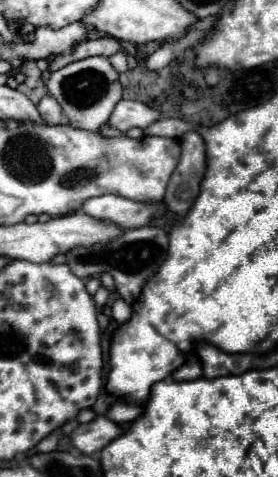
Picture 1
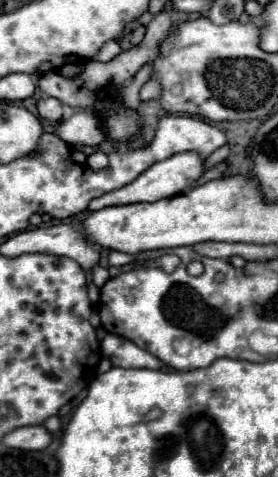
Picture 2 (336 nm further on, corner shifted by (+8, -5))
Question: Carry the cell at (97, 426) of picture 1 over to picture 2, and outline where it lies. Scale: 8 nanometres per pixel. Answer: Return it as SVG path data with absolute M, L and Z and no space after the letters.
M32 425L32 427L20 427L16 431L10 431L4 435L2 443L6 447L16 447L22 451L42 451L50 443L50 433L42 425Z

